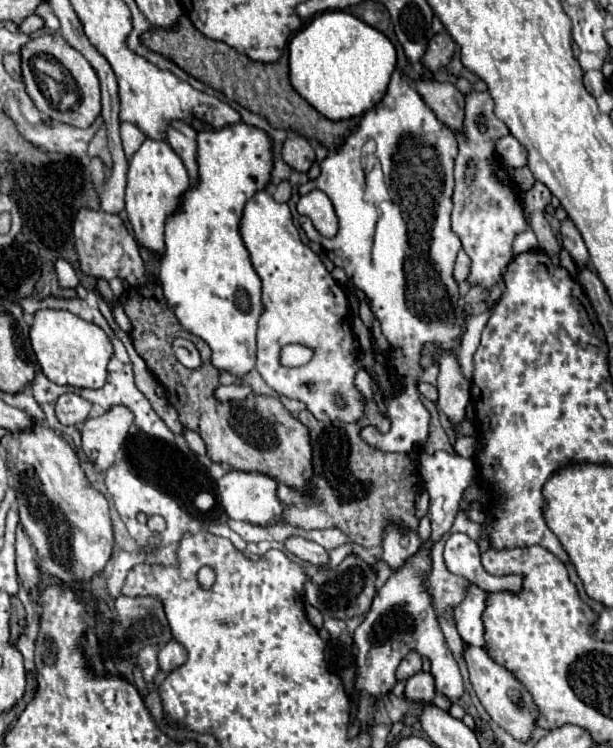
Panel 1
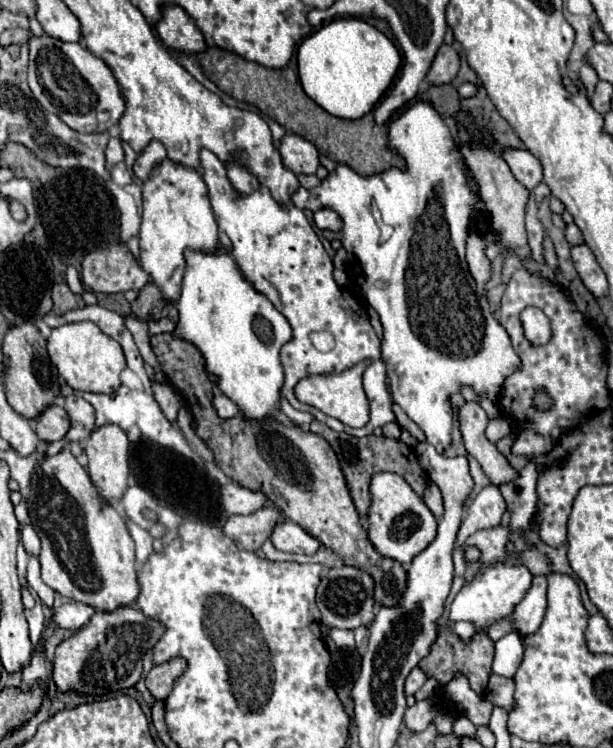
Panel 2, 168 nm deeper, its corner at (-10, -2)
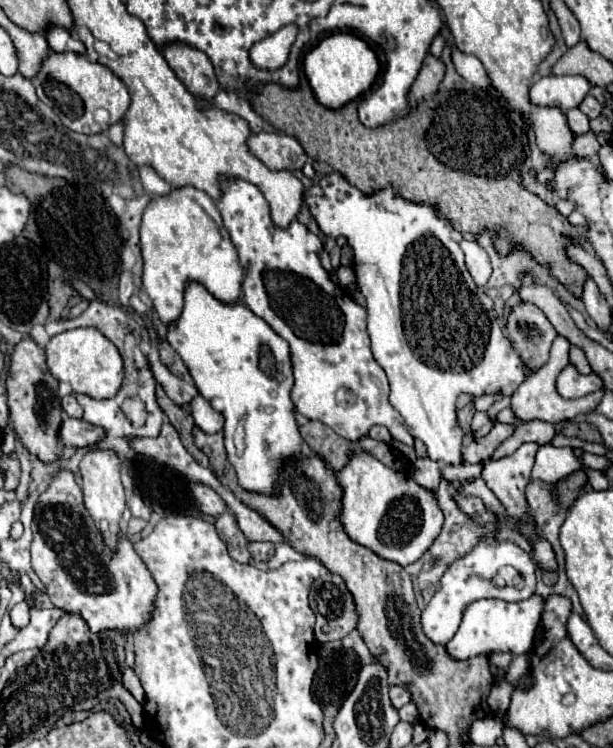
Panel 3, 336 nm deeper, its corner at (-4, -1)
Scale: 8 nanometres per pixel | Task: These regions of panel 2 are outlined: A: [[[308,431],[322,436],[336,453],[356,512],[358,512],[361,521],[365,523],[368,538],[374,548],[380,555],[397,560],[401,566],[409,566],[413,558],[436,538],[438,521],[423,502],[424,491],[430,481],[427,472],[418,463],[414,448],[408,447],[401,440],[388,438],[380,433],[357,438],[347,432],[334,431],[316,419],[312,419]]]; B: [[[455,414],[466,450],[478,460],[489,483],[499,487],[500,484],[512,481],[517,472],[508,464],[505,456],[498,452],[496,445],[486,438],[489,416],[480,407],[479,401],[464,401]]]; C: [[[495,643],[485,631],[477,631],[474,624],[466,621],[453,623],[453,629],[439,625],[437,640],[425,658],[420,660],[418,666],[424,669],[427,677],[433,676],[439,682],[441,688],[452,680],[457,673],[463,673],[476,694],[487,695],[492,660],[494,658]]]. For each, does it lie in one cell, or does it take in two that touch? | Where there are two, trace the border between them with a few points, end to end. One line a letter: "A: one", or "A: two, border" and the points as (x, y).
A: two, border (422, 497), (397, 473), (379, 471), (370, 480), (369, 493), (371, 499), (365, 522)
B: one
C: two, border (453, 629), (463, 639), (467, 639), (474, 633), (477, 633)

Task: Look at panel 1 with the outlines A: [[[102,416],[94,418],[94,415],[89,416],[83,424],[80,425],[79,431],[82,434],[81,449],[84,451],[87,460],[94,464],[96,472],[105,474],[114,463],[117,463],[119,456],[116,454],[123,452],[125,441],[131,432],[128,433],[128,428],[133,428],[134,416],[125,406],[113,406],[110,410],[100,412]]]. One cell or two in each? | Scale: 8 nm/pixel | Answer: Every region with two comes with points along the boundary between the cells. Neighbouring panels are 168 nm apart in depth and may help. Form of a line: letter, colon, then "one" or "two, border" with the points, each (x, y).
A: one

